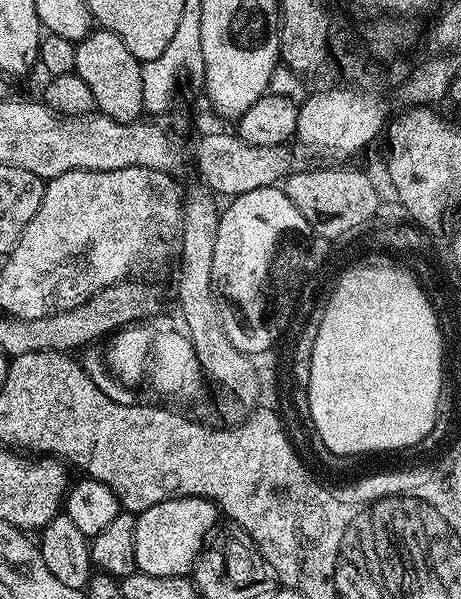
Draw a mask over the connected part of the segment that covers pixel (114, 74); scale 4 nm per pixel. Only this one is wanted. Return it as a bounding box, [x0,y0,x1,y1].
[74,27,144,125]

